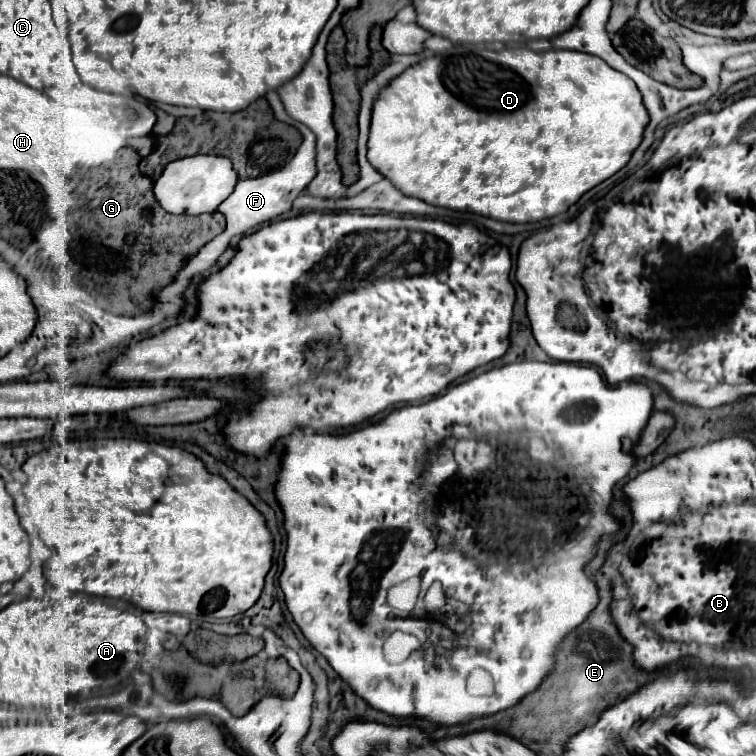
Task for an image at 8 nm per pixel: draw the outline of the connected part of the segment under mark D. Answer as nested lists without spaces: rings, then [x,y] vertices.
[[[454,44],[448,52],[436,54],[438,58],[426,58],[420,64],[408,68],[402,76],[398,76],[388,88],[382,90],[378,102],[374,104],[372,114],[372,130],[368,140],[368,160],[370,164],[380,170],[396,188],[400,188],[406,196],[414,196],[424,200],[426,204],[448,208],[448,210],[460,210],[460,212],[472,212],[480,214],[492,220],[500,222],[540,222],[544,218],[558,216],[566,212],[572,204],[576,204],[582,194],[598,186],[600,182],[614,176],[618,170],[622,170],[634,150],[644,140],[644,130],[650,124],[648,110],[644,108],[644,98],[640,96],[640,90],[636,88],[634,80],[628,80],[622,72],[616,72],[604,60],[592,54],[574,52],[574,50],[548,50],[548,52],[534,52],[526,46],[520,48],[504,48],[500,52],[492,52],[486,48],[476,48],[472,44]]]

